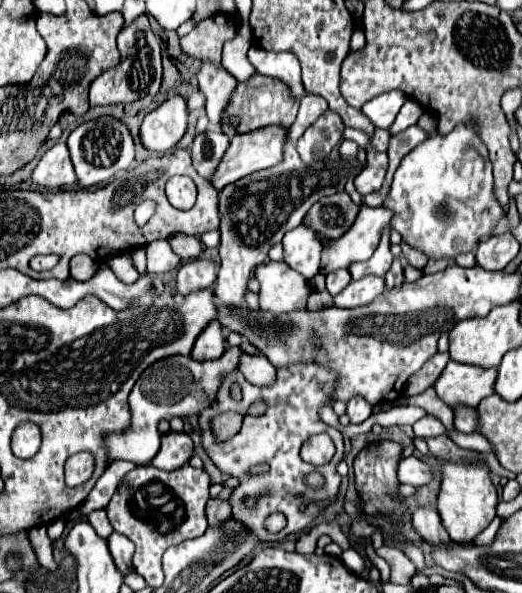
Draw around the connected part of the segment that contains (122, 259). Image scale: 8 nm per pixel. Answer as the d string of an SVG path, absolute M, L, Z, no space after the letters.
M114 251L114 255L110 255L110 259L106 263L112 267L112 271L116 273L116 277L120 277L124 283L132 283L132 281L136 281L140 277L138 271L134 269L130 253Z

